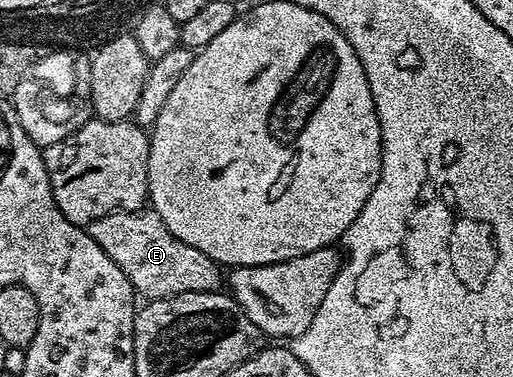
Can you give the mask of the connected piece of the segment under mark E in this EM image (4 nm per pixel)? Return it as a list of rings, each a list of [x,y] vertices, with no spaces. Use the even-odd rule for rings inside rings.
[[[151,208],[135,213],[111,213],[87,226],[88,233],[122,267],[126,279],[141,298],[173,297],[183,293],[214,293],[222,285],[222,269],[198,247],[182,243]],[[221,273],[221,277],[220,277]],[[144,296],[144,297],[143,297]]]

